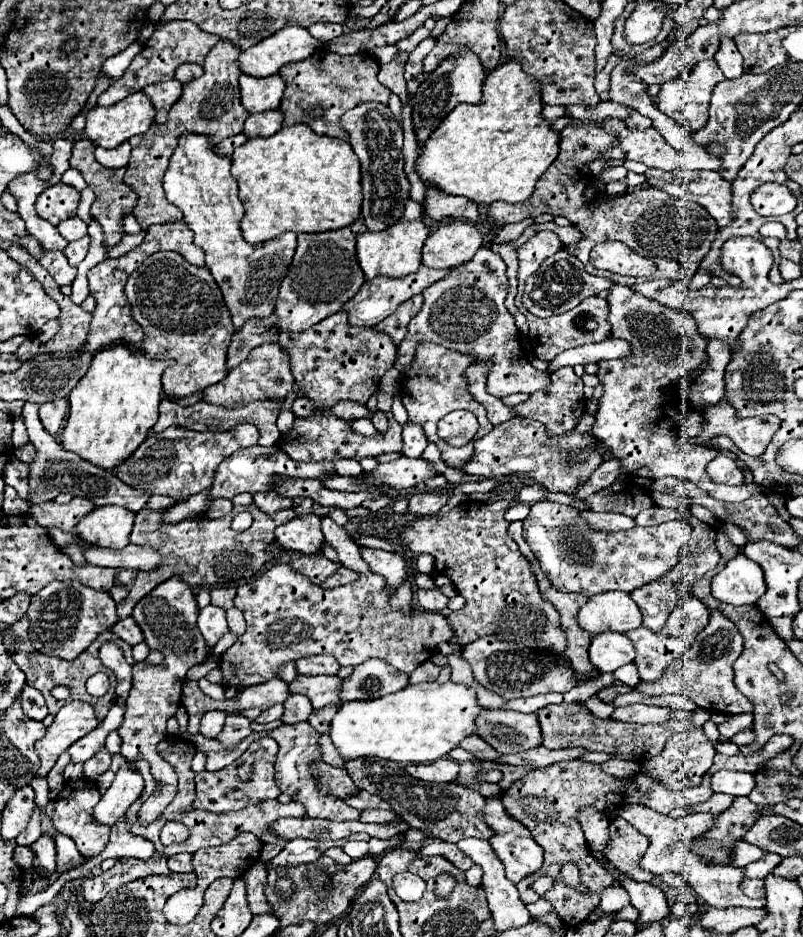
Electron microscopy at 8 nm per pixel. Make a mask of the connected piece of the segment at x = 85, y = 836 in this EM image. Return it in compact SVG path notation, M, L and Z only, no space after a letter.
M73 780L73 782L65 782L63 790L57 794L55 798L55 810L53 810L53 824L55 828L69 836L77 850L85 856L85 858L91 858L91 856L97 856L105 850L105 844L109 840L109 828L107 826L101 826L93 820L93 806L97 804L97 800L101 798L99 790L97 790L97 784L91 782L91 780Z

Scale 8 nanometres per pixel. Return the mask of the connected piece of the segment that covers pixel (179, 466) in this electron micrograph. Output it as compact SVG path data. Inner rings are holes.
M241 424L229 432L193 432L181 426L169 426L161 434L151 434L129 460L115 468L115 472L119 480L143 492L165 494L173 500L187 500L189 496L211 486L211 478L225 458L241 448L255 446L257 438L259 432L253 424ZM179 430L183 430L181 440Z

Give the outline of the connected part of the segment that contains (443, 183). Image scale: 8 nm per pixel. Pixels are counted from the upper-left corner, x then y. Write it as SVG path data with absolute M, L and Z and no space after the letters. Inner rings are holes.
M509 60L497 66L485 76L481 104L459 104L425 142L417 158L419 178L423 182L433 180L447 194L465 196L475 200L477 204L491 204L497 200L513 204L527 200L533 194L539 176L553 164L559 154L561 136L557 130L553 130L553 122L543 120L541 110L541 86L537 84L537 80L525 74L517 60Z

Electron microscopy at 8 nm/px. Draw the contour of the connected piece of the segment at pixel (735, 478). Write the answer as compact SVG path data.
M721 452L715 460L707 464L707 476L717 482L717 484L729 484L729 486L739 486L743 484L743 474L737 472L735 462Z

